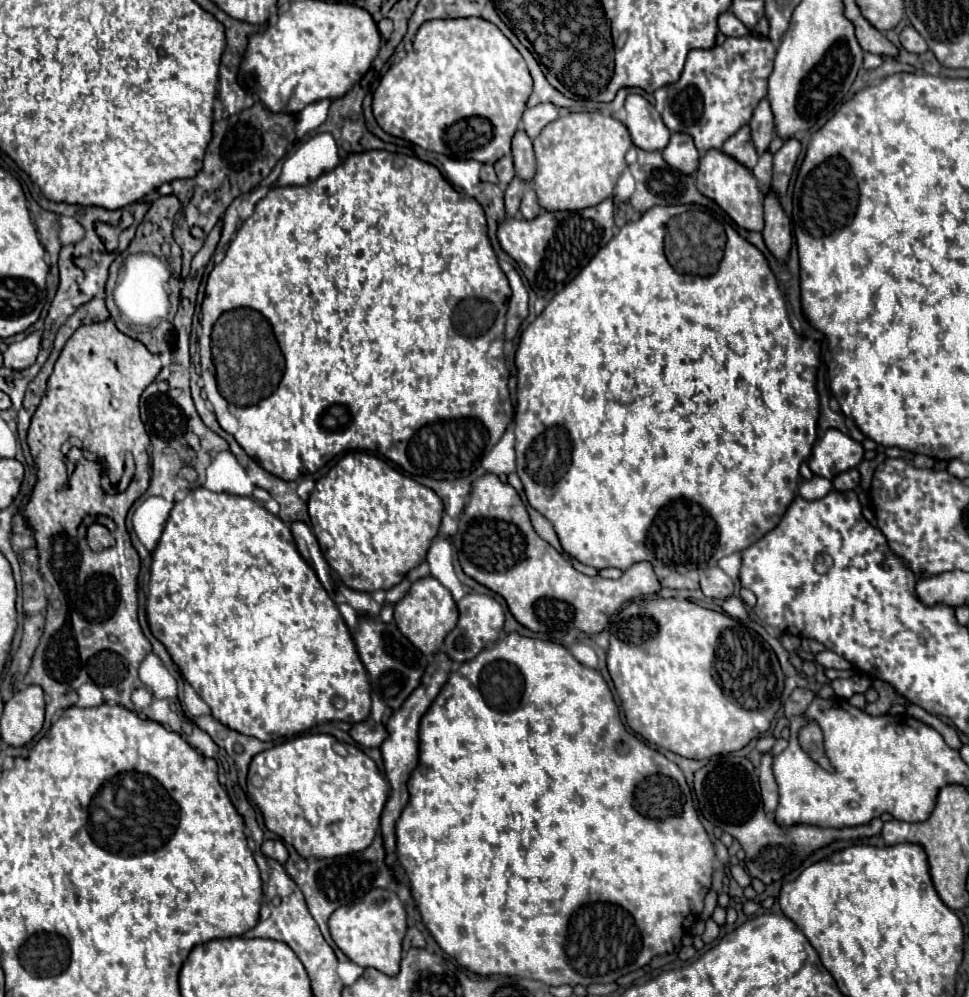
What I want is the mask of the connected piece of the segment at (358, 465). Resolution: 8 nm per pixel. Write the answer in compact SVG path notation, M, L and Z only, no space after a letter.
M348 452L342 456L330 472L316 482L316 488L308 498L312 532L318 538L324 558L348 588L360 592L388 590L396 586L412 568L422 564L432 540L438 534L442 512L442 500L430 488L400 474L382 458L368 452Z

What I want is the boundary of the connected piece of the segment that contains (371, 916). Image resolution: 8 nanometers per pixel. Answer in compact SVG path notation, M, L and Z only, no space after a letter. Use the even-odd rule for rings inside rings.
M374 888L370 900L356 902L352 906L340 906L328 920L330 936L336 946L358 966L376 968L386 976L396 976L402 958L402 940L408 930L406 910L394 890Z

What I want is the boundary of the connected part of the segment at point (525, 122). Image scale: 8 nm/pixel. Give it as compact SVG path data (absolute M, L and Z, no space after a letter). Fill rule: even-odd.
M540 104L540 106L534 106L534 108L528 108L524 112L524 118L522 118L522 128L524 132L528 134L530 140L534 140L540 130L550 124L552 120L556 120L560 116L558 108L552 106L552 104Z

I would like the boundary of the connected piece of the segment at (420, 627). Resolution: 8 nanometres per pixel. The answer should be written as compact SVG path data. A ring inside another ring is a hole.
M426 576L412 584L408 594L394 606L394 620L398 624L398 630L422 652L422 654L434 654L442 642L448 630L456 626L458 622L458 608L448 588L444 588L436 578Z

